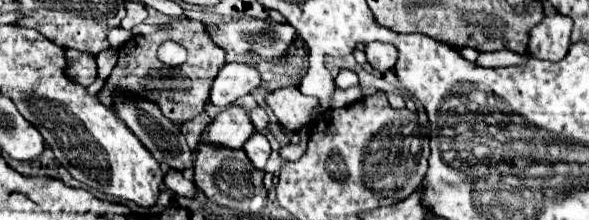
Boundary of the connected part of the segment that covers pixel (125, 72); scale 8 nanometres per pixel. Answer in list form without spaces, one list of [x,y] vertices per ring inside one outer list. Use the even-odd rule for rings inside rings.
[[[173,20],[169,30],[159,30],[147,36],[133,36],[123,46],[119,46],[119,62],[113,68],[111,76],[107,78],[103,90],[99,92],[99,102],[113,110],[113,90],[123,90],[123,94],[133,98],[147,98],[155,102],[165,118],[169,118],[173,124],[185,124],[193,120],[209,100],[211,82],[215,80],[215,74],[225,64],[225,52],[219,50],[219,46],[211,46],[211,40],[207,34],[203,34],[203,24],[197,20]],[[173,40],[181,44],[189,58],[181,68],[169,68],[163,62],[157,60],[155,52],[161,42]]]

